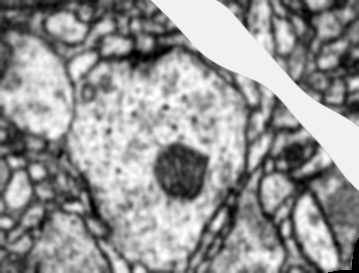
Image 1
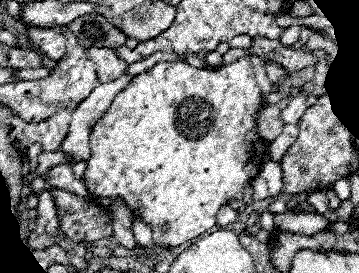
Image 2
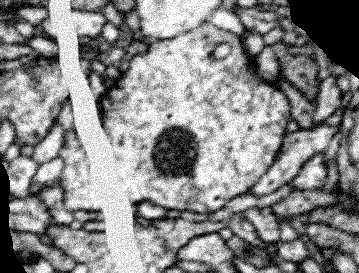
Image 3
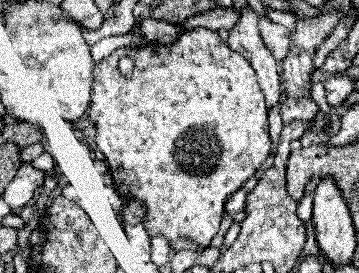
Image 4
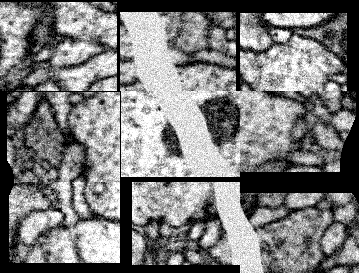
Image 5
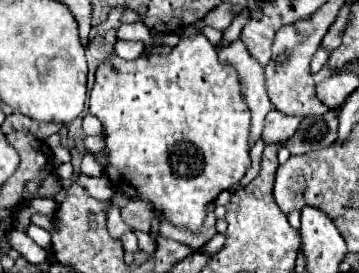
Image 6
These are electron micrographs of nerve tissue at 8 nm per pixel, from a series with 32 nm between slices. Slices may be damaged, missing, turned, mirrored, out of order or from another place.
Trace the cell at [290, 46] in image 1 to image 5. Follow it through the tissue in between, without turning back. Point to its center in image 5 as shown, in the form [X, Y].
[72, 51]

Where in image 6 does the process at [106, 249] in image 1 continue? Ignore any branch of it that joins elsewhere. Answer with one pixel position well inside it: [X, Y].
[130, 241]

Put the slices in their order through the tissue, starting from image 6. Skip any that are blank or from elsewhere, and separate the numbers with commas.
6, 2, 5, 4, 3, 1

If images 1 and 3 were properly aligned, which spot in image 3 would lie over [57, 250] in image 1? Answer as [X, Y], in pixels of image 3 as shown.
[24, 83]

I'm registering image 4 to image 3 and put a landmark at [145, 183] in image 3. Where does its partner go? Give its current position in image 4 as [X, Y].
[211, 195]

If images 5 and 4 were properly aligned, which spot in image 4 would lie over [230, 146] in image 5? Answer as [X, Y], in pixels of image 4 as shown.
[172, 169]

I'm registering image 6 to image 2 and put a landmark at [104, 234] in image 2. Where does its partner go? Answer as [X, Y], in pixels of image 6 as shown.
[148, 17]

